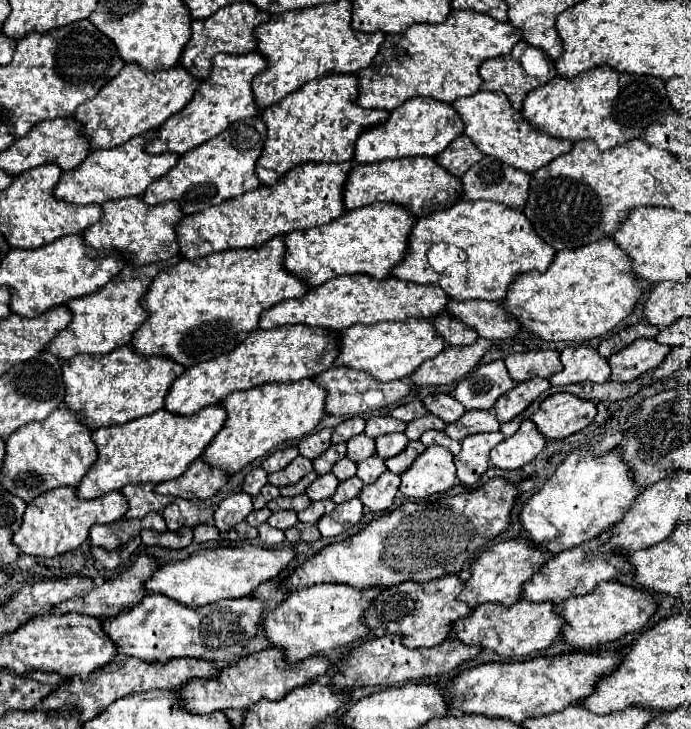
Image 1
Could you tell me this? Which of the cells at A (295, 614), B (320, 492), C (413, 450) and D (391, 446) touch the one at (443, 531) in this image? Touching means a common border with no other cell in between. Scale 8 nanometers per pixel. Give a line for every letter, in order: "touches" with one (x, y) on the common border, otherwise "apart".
A: touches (338, 583)
B: apart
C: apart
D: apart

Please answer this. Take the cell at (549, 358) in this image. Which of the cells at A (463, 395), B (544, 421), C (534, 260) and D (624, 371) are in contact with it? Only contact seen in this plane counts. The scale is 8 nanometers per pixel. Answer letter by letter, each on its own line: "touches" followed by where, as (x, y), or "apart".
A: touches (508, 371)
B: apart
C: apart
D: apart

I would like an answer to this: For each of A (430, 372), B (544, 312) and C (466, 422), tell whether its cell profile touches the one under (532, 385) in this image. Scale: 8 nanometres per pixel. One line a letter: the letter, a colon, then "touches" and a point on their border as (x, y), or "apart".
A: apart
B: apart
C: touches (495, 416)

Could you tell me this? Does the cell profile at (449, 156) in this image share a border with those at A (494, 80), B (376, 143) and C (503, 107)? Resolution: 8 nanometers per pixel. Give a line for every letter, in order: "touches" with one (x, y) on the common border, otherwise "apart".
A: apart
B: touches (449, 144)
C: touches (473, 143)

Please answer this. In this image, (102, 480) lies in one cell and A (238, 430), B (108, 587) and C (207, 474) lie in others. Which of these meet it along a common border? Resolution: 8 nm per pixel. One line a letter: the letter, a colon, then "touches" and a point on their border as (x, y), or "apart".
A: touches (219, 430)
B: apart
C: touches (178, 475)

